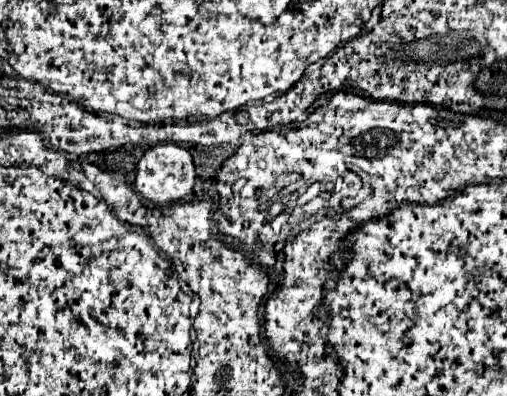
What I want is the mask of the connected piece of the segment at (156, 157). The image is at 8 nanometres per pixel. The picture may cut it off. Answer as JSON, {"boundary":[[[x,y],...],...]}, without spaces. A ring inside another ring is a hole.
{"boundary":[[[158,144],[158,146],[150,148],[138,162],[134,186],[146,202],[156,204],[156,206],[166,206],[166,204],[172,204],[172,196],[180,196],[180,200],[184,196],[188,196],[192,192],[194,178],[196,178],[194,162],[192,162],[192,156],[188,150],[184,150],[176,144]]]}

